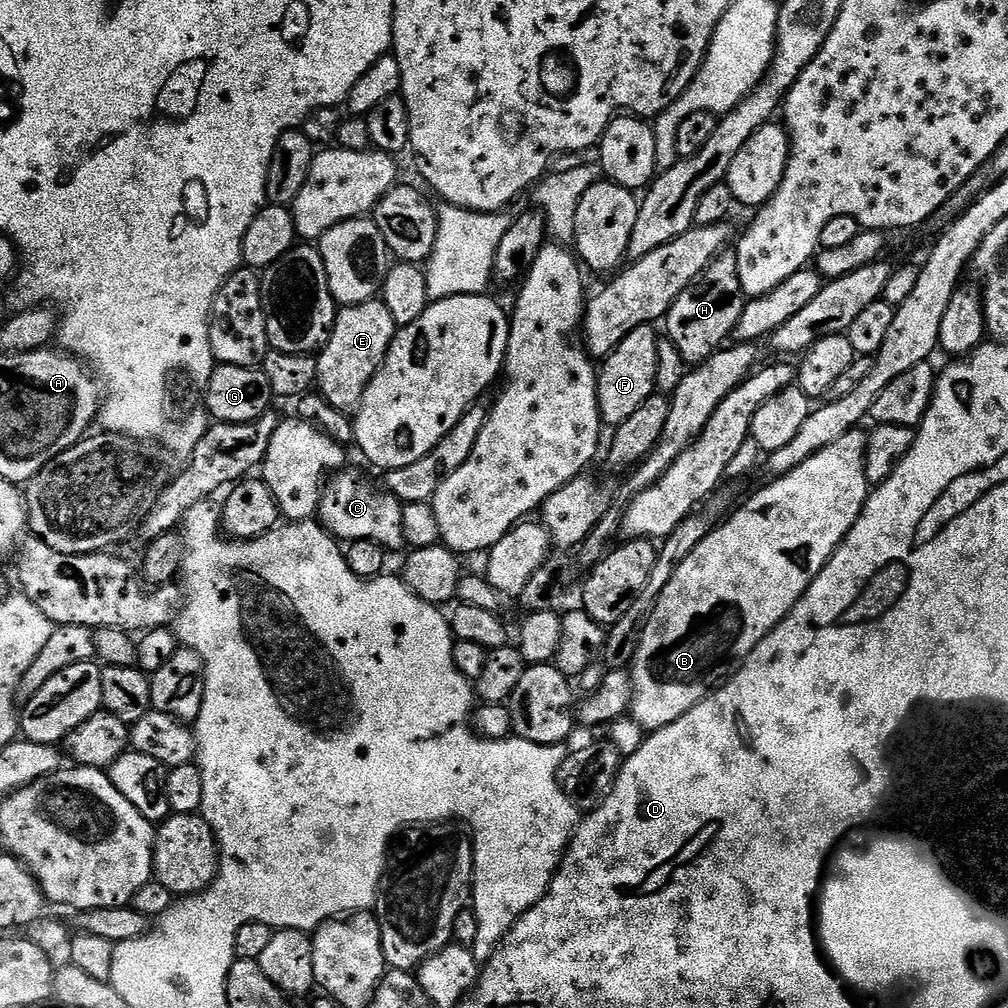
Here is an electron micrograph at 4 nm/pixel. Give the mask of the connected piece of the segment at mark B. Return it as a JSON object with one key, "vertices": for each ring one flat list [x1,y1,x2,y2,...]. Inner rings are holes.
{"vertices":[[859,427,852,428,846,434,842,434,842,438,838,438,838,442,830,442,830,446,826,446,826,450,818,450,818,454,814,454,814,458,806,458,806,462,802,462,802,466,798,466,798,470,790,470,784,476,769,479,770,482,765,488,758,489,740,509,737,507,727,519,712,529,712,533,706,538,702,538,702,542,698,542,698,546,694,546,694,550,690,550,690,554,686,554,686,562,682,562,682,566,678,566,678,570,674,570,674,578,670,578,670,582,666,582,666,590,662,590,654,610,648,616,646,630,642,630,642,642,638,642,638,650,630,665,632,677,630,716,641,725,645,733,656,732,662,726,670,726,670,722,682,718,682,714,686,714,691,708,698,706,716,689,722,687,744,665,744,660,754,650,754,646,758,646,758,642,762,642,762,638,766,638,766,634,770,634,770,630,774,630,774,626,778,626,786,618,786,614,790,614,790,610,800,601,804,591,812,585,814,578,834,555,836,547,846,538,846,534,854,526,854,522,858,522,870,491,864,466,868,432,860,431]]}

